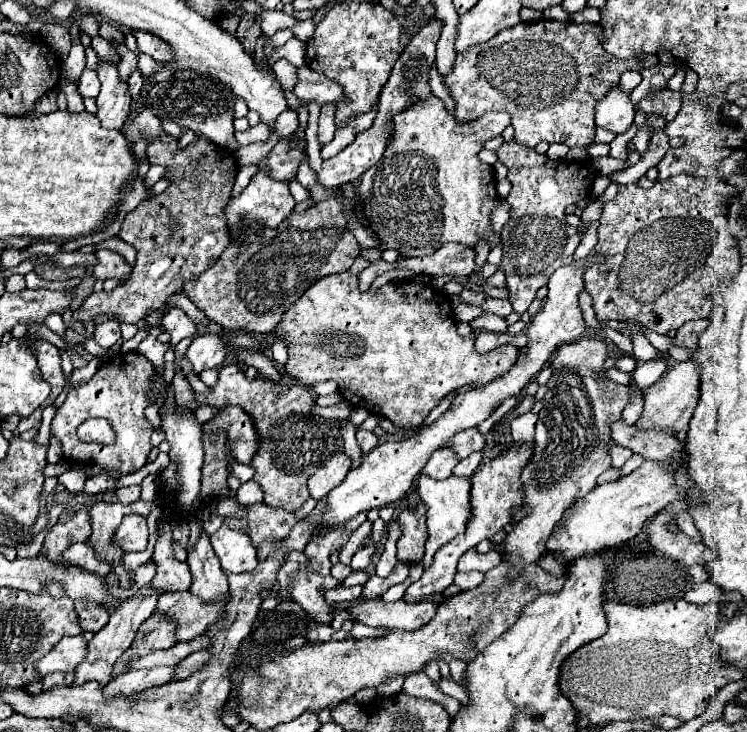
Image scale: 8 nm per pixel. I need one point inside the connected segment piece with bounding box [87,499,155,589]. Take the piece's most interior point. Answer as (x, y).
(105, 517)

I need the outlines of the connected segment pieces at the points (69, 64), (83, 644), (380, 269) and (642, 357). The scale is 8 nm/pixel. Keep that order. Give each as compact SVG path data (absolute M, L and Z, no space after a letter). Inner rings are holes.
M79 41L73 43L67 59L63 61L63 77L77 81L85 69L85 49L81 47Z
M83 635L79 637L63 637L57 647L53 647L41 661L37 661L35 669L41 675L49 675L55 671L71 673L79 663L85 661L85 651L87 651L87 641Z
M384 260L371 262L371 264L359 274L359 290L363 292L369 290L372 282L378 276L394 270L398 266L398 263L399 261L388 263Z
M621 331L623 335L631 337L633 341L633 357L637 361L651 361L651 359L657 359L659 357L659 351L641 335L641 333L629 333L629 331Z

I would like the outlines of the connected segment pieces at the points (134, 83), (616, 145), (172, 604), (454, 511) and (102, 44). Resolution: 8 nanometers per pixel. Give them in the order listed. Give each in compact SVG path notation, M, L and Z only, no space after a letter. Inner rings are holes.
M133 71L133 75L129 77L129 93L131 93L131 99L133 99L133 103L139 103L139 95L141 95L141 87L143 87L143 83L145 83L145 79L143 79L143 75L139 73L139 71Z
M633 125L629 131L617 135L615 141L611 143L609 157L615 157L615 159L627 159L627 143L633 139L633 135L635 135L635 125Z
M191 591L163 593L157 601L155 613L177 623L177 641L189 641L205 633L205 629L221 619L225 601L203 603Z
M419 475L417 479L417 491L419 491L419 497L421 501L427 505L427 527L429 527L429 539L427 539L427 545L425 545L425 557L423 557L423 569L427 569L431 563L433 563L433 555L435 551L445 545L447 541L451 541L453 537L461 535L467 527L467 521L469 521L469 479L465 477L457 477L457 475L451 475L449 479L445 481L437 481L437 479L431 479L427 475Z
M100 36L91 38L91 47L97 53L99 59L113 62L118 65L121 61L121 56L116 52L110 43Z

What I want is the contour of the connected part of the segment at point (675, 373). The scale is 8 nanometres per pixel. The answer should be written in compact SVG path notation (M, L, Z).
M693 361L677 363L671 371L667 371L661 377L661 381L645 389L643 395L645 395L645 405L639 421L635 423L637 429L643 429L643 431L657 429L657 431L671 431L671 433L687 431L687 423L699 401L699 369L695 367Z

